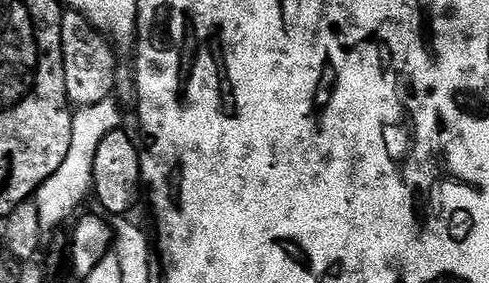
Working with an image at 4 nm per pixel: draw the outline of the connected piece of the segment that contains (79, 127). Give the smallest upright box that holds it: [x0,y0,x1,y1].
[34,98,123,247]

